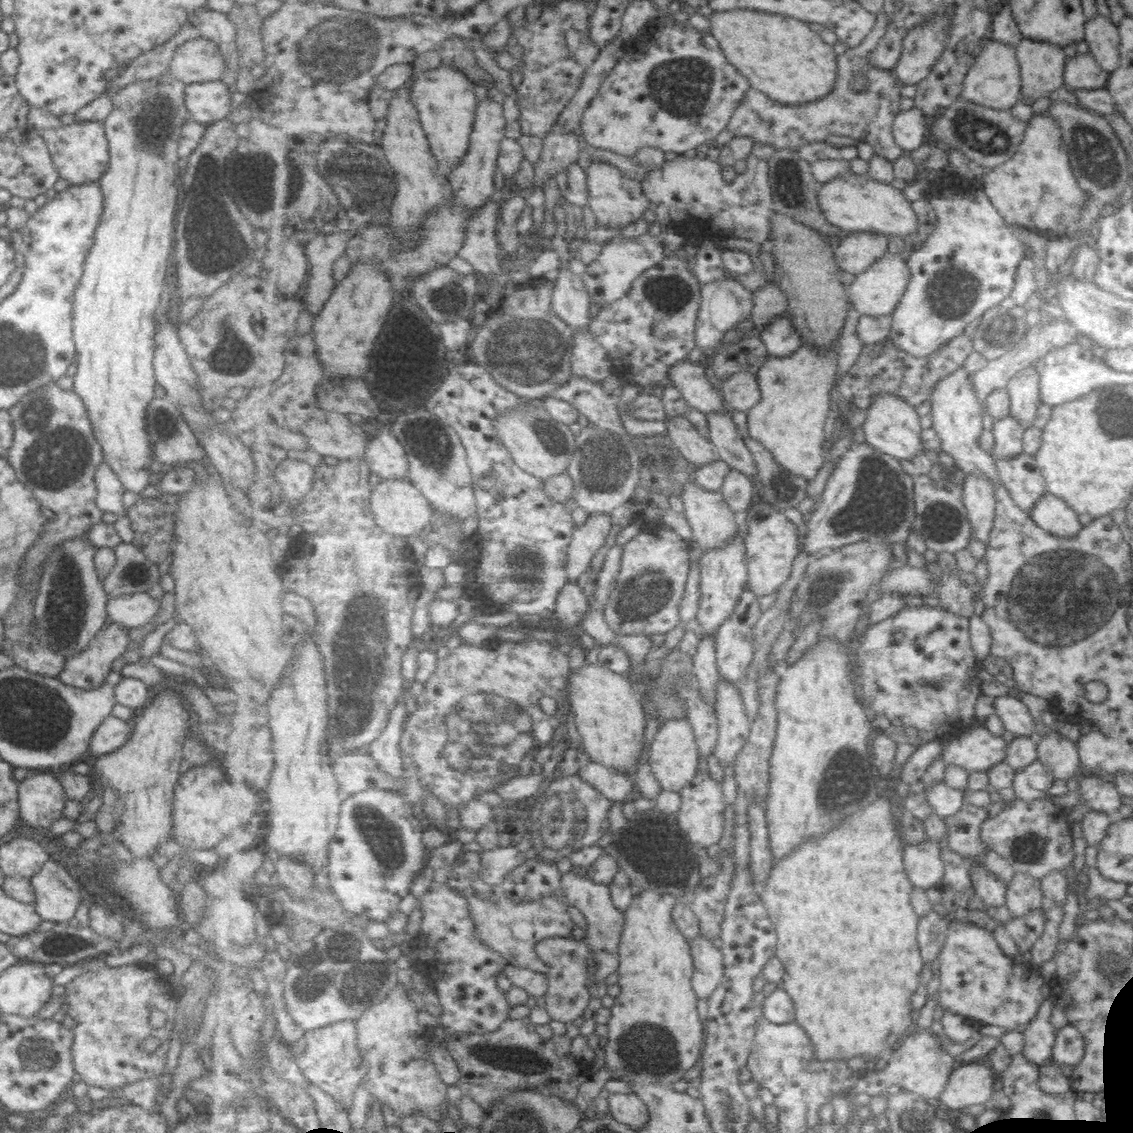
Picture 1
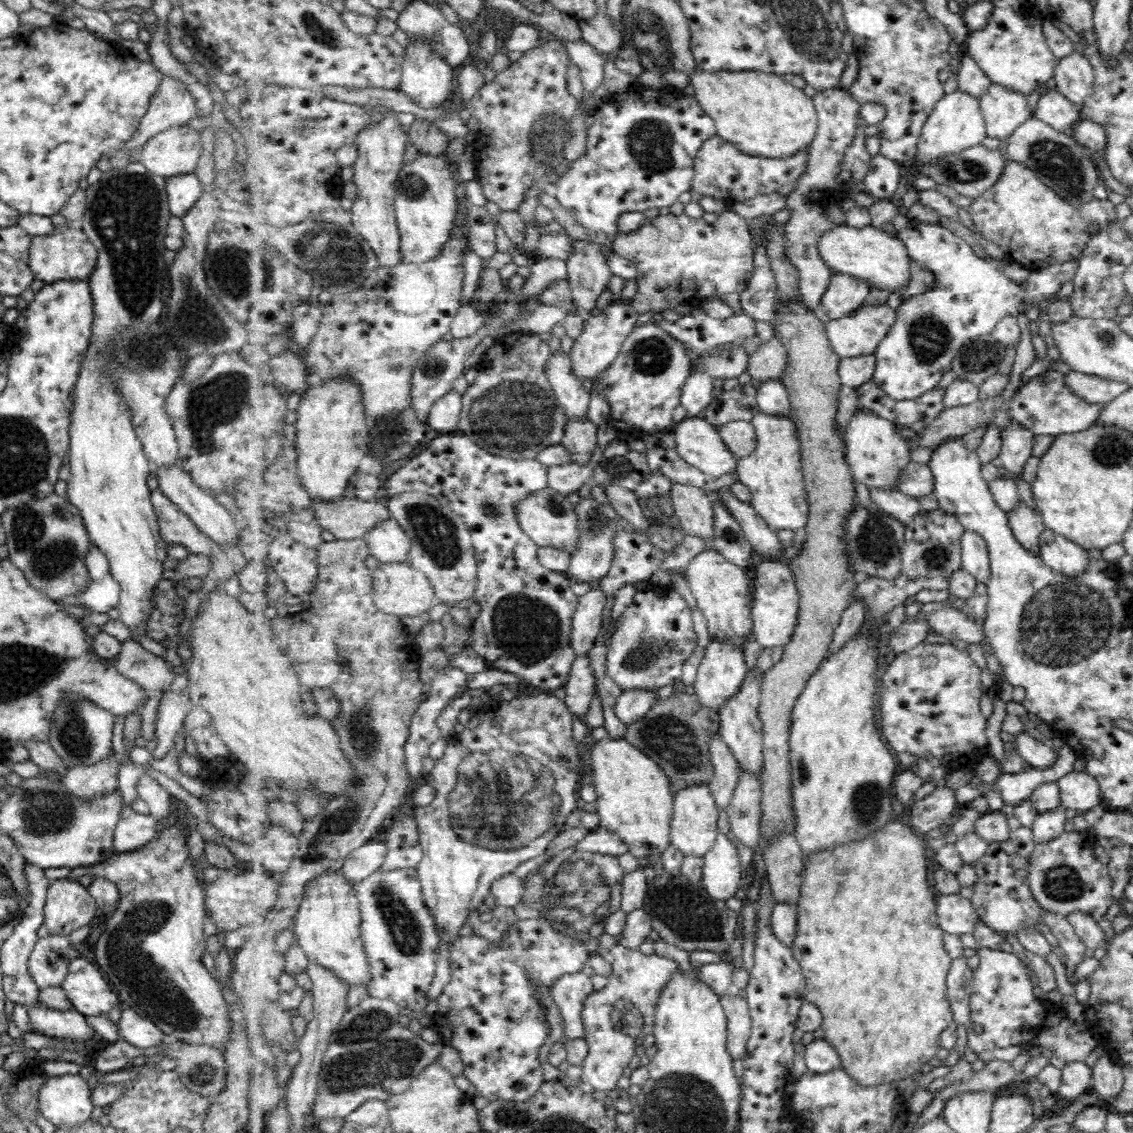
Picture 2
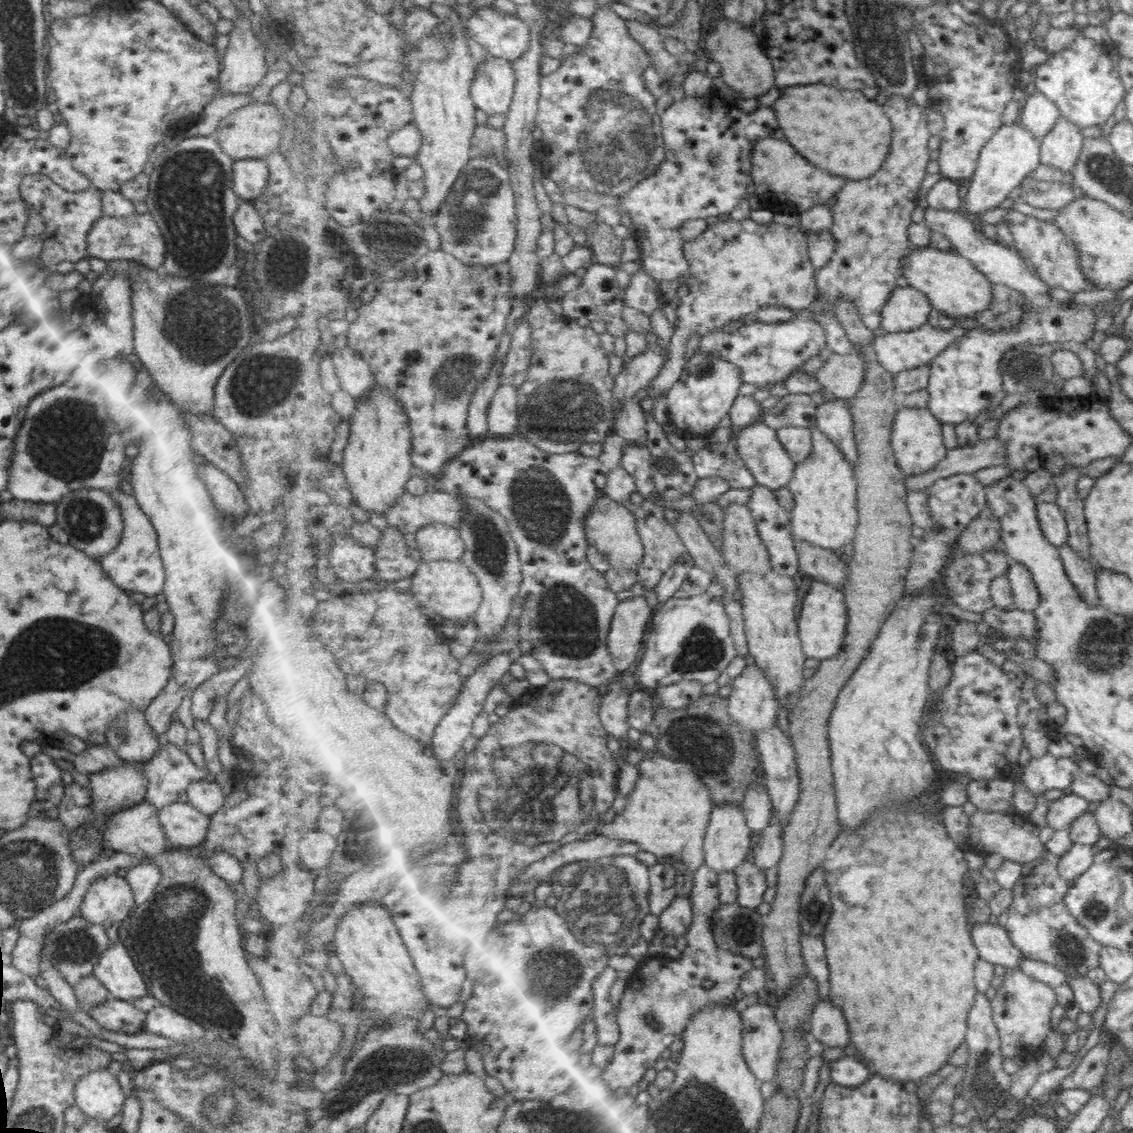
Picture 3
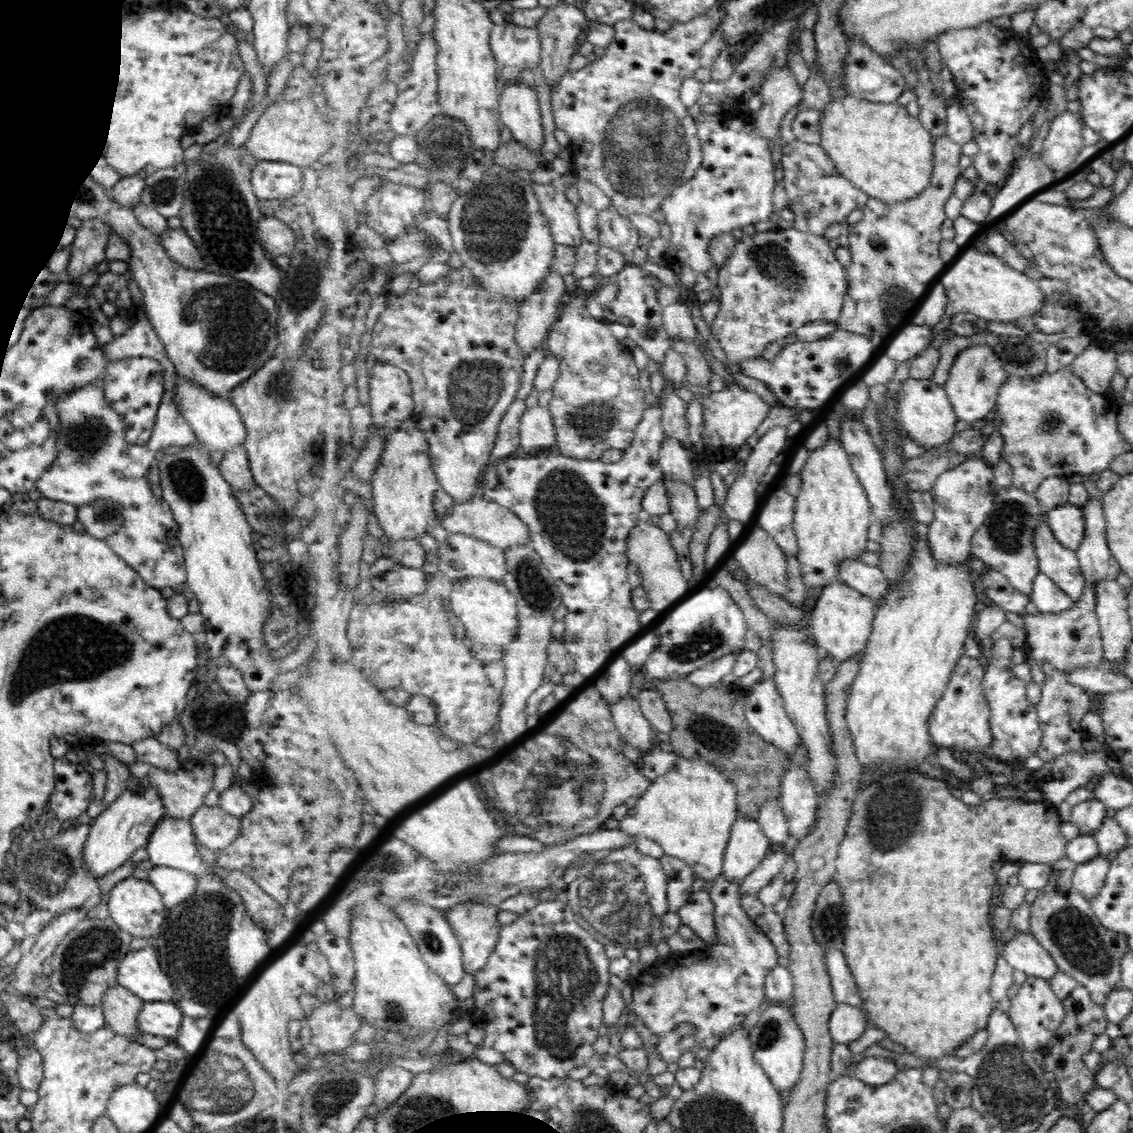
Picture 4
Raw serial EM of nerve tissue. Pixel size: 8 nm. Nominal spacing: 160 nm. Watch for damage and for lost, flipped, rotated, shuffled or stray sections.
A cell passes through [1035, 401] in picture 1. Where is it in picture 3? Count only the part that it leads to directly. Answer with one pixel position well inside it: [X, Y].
[1073, 506]

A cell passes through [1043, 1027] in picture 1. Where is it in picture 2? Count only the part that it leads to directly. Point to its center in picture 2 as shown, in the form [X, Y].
[1075, 1077]

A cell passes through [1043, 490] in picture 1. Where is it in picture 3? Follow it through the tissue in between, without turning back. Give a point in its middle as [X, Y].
[1084, 576]

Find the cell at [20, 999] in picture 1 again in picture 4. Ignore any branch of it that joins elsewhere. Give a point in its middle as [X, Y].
[132, 1111]

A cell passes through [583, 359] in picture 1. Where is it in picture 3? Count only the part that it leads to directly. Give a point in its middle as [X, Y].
[639, 462]

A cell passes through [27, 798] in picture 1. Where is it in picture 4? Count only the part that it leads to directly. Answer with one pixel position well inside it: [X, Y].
[134, 906]

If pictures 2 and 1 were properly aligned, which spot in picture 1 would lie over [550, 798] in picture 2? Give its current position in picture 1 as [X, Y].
[536, 734]

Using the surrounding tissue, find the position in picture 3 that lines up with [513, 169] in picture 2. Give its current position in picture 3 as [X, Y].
[575, 165]

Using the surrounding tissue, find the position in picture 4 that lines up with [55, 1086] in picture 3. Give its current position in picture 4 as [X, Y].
[79, 1087]

